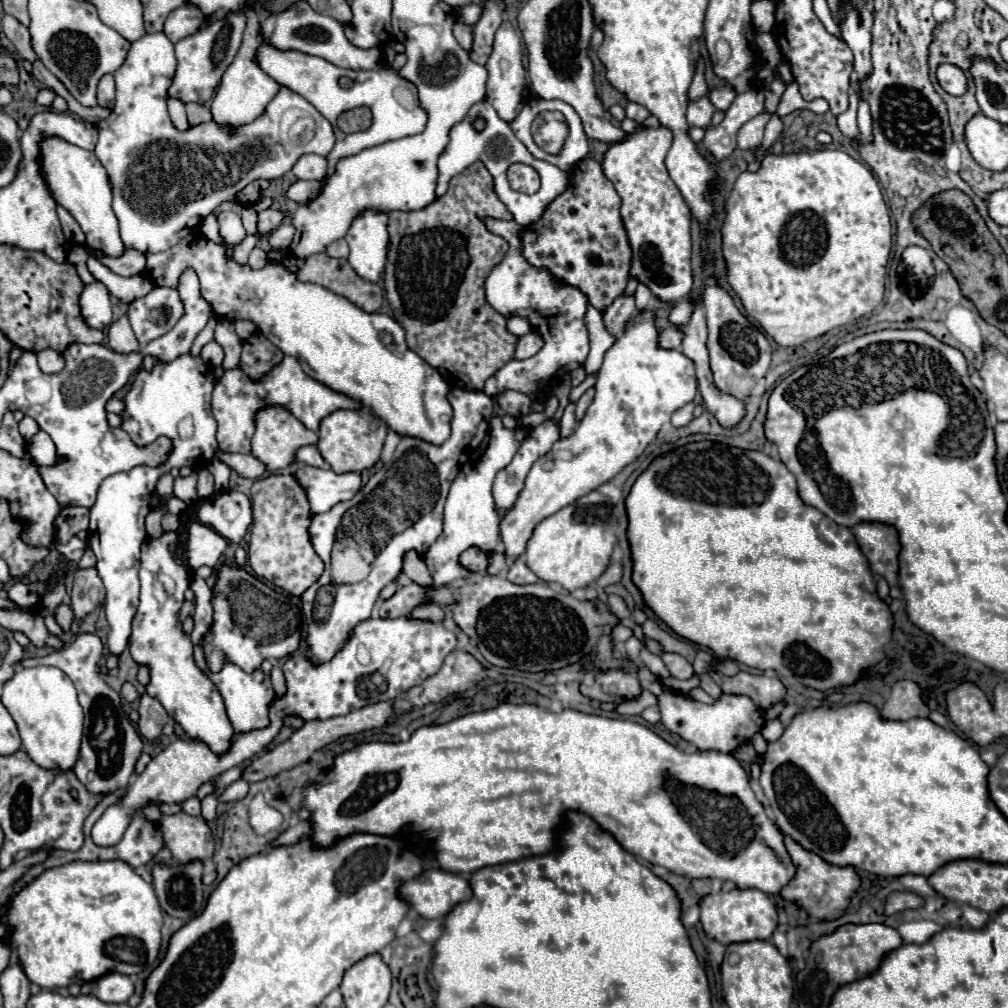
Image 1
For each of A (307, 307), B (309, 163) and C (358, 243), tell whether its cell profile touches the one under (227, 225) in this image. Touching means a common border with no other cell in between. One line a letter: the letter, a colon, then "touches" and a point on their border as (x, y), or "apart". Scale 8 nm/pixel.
A: touches (224, 252)
B: apart
C: apart

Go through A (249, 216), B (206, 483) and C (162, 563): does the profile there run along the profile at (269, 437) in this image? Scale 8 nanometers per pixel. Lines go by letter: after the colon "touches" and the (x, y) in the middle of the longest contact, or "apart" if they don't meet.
A: apart
B: apart
C: apart

